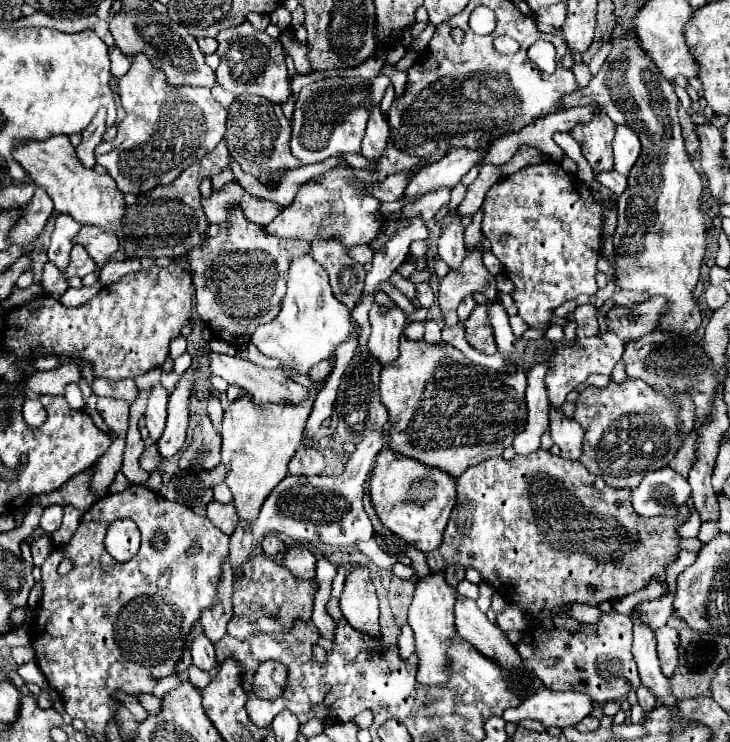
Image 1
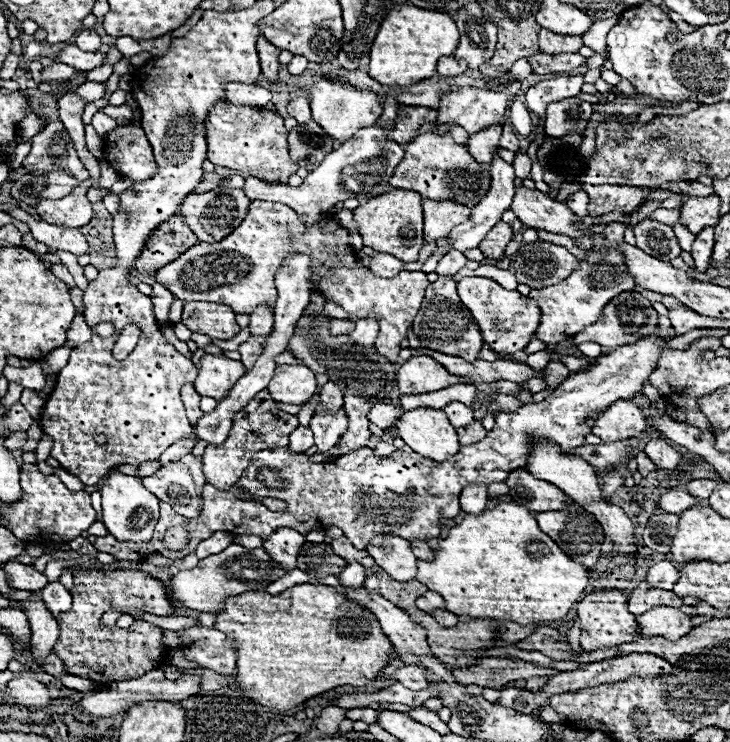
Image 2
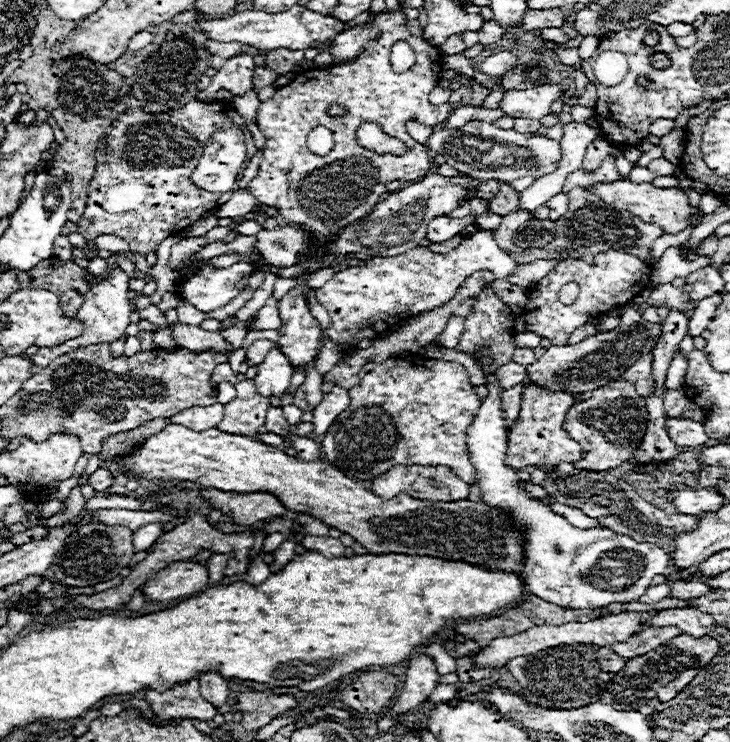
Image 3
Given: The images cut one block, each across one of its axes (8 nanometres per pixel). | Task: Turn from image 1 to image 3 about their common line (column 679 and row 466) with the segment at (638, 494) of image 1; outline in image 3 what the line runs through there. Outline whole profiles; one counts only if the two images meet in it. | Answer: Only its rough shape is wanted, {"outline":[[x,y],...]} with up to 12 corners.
{"outline":[[496,374],[466,430],[482,502],[524,534],[528,592],[634,602],[670,554],[574,528],[520,486]]}

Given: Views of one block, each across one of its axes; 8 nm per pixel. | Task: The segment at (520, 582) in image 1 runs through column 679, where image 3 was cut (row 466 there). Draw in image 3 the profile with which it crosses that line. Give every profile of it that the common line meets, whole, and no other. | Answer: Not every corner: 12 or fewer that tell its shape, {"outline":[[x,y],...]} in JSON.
{"outline":[[528,384],[506,464],[552,468],[584,458],[562,428],[582,398]]}

